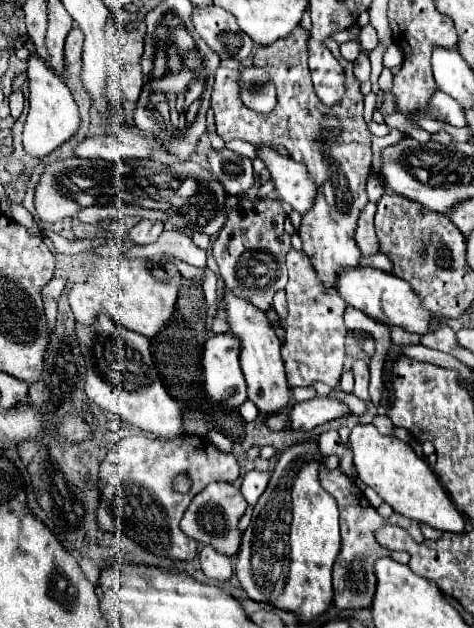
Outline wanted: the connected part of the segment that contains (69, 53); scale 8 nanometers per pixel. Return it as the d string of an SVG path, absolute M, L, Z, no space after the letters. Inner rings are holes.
M74 26L66 38L64 44L64 58L68 64L82 60L82 48L84 48L84 34L78 26Z

